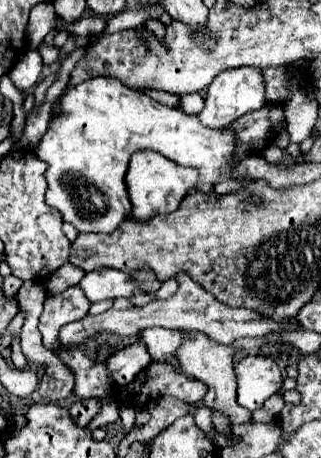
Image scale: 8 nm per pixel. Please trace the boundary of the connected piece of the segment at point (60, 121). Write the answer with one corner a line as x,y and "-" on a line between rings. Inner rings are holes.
103,75
63,91
59,111
51,117
45,135
35,147
35,155
47,163
45,203
57,209
63,221
81,233
111,233
131,209
125,191
125,171
135,151
151,149
181,166
197,167
199,181
215,185
231,179
231,169
237,165
233,143
231,129
207,131
197,115
185,115
181,109
165,107
145,93
123,85
119,79
-
63,175
83,175
85,193
77,195
71,191
67,195
63,191

